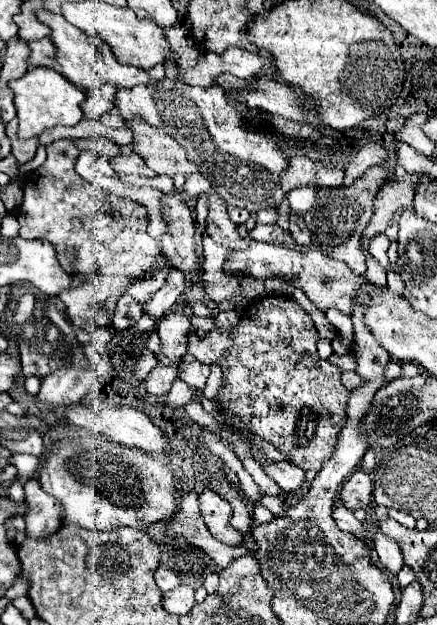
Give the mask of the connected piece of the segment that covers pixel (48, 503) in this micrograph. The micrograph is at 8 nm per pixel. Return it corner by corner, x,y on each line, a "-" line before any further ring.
30,479
26,485
26,501
28,501
28,513
24,515
26,521
26,535
30,537
46,537
56,527
60,527
60,515
64,511
62,503
48,495
38,479

